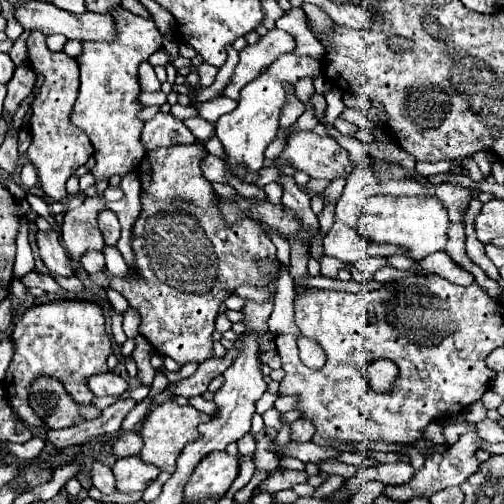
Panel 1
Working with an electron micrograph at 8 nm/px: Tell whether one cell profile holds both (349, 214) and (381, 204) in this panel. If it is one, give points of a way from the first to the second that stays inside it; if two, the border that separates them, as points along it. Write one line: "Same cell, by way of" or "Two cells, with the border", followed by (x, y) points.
Two cells, with the border (368, 201), (358, 221), (359, 234), (373, 242), (395, 244), (396, 247), (402, 248), (402, 253)

